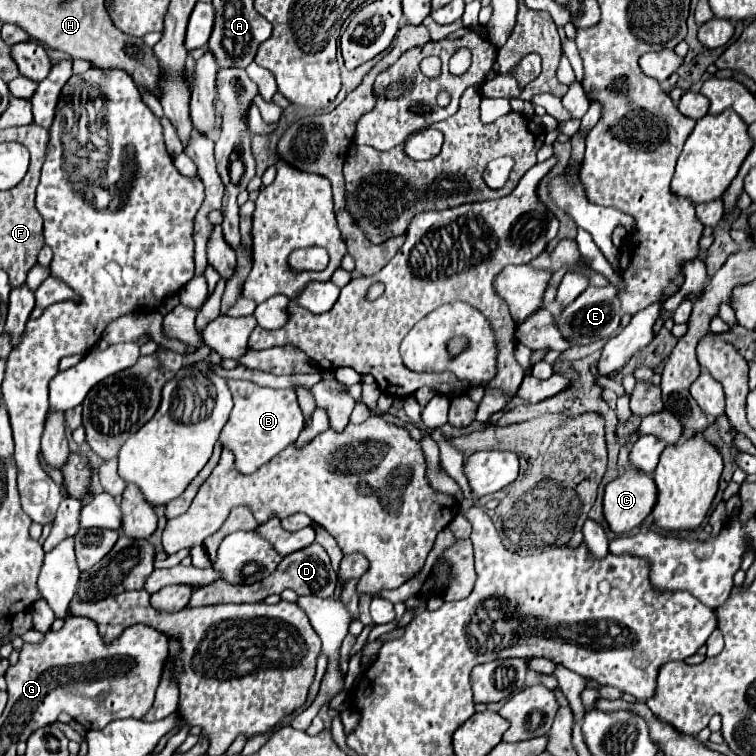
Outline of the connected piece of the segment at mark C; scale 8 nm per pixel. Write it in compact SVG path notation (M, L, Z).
M626 469L604 489L604 519L612 533L622 535L638 527L654 507L654 479Z

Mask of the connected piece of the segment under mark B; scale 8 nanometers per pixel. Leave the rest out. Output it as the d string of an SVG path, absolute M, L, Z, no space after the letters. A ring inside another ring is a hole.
M228 379L226 383L234 397L234 409L218 441L224 449L234 453L236 469L244 475L250 475L298 439L298 433L304 429L304 417L298 407L296 391L292 389L268 389L252 381L234 379Z

